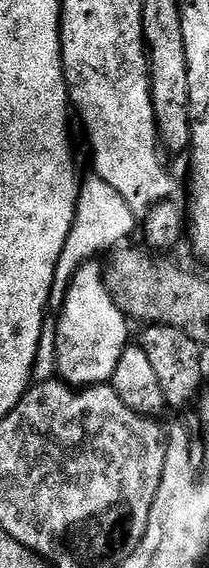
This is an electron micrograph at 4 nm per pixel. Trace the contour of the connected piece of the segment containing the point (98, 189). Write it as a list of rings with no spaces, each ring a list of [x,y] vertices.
[[[96,176],[83,177],[78,188],[78,203],[74,213],[74,223],[68,232],[68,240],[64,244],[64,252],[60,252],[60,260],[54,269],[54,283],[50,289],[50,306],[60,308],[66,299],[66,293],[75,272],[83,263],[91,261],[100,250],[109,252],[125,243],[126,238],[134,230],[136,212],[131,209],[124,198],[104,180]]]

